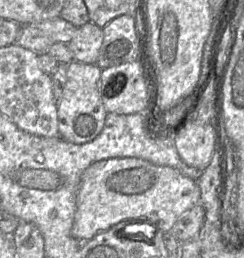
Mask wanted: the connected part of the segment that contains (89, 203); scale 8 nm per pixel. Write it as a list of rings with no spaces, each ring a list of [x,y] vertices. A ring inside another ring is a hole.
[[[109,158],[91,164],[81,175],[77,193],[76,212],[71,229],[78,241],[89,241],[99,233],[130,219],[147,219],[165,233],[176,221],[195,205],[200,203],[198,183],[169,166],[158,166],[139,158]]]

